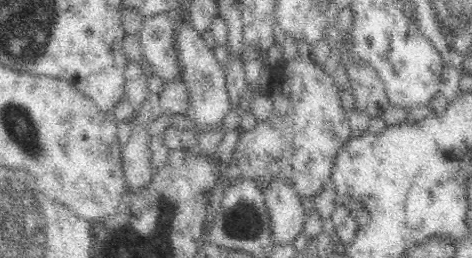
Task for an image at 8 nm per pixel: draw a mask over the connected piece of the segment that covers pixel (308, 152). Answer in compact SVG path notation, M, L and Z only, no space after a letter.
M298 53L295 59L286 61L280 73L280 81L270 83L272 111L266 120L258 121L254 129L242 132L237 141L235 155L238 159L240 177L261 181L258 186L263 191L274 181L286 181L301 199L313 199L322 191L324 184L331 179L334 161L338 149L351 137L349 126L350 111L343 107L343 94L334 80L333 73L326 72L324 65L312 62L310 57Z

